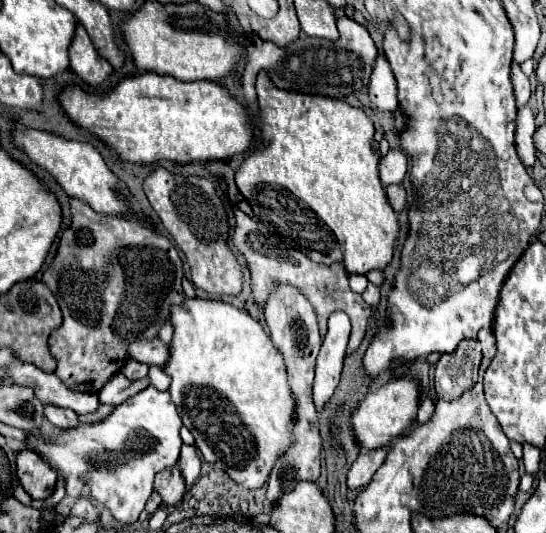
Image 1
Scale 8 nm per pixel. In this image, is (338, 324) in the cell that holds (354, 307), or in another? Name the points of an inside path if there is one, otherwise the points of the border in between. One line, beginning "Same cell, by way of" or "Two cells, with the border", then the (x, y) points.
Two cells, with the border (323, 337), (327, 334), (327, 323), (329, 317), (334, 312), (337, 311), (345, 312), (349, 316), (352, 325), (347, 355)

